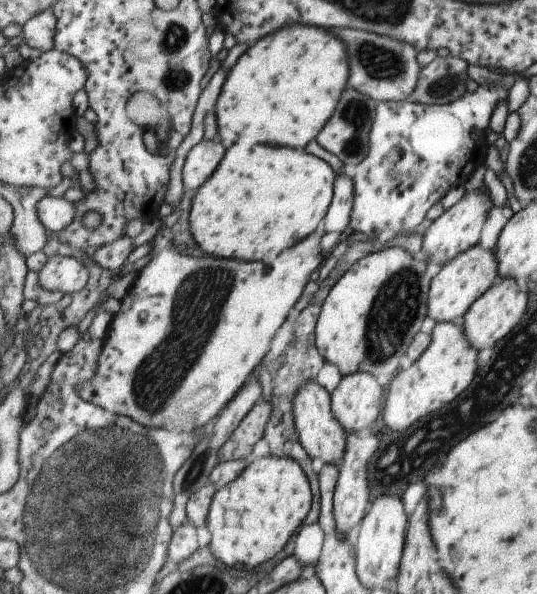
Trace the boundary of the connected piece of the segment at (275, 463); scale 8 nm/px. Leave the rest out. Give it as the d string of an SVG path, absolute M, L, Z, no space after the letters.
M273 454L257 457L245 467L237 480L217 491L208 516L207 528L211 534L209 546L227 567L252 570L262 566L270 558L276 557L295 538L311 512L312 500L312 483L297 459Z

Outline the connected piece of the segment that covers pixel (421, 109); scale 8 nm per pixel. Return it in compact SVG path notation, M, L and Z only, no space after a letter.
M480 86L474 94L467 93L446 105L425 106L411 100L379 102L370 132L368 157L352 172L352 232L371 239L409 234L451 188L465 187L472 172L486 166L489 150L486 128L495 107L508 100L510 90Z

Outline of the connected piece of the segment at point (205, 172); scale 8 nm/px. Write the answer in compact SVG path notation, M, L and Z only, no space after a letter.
M218 138L203 139L191 149L184 164L184 185L187 190L199 190L219 168L225 156L225 146Z

